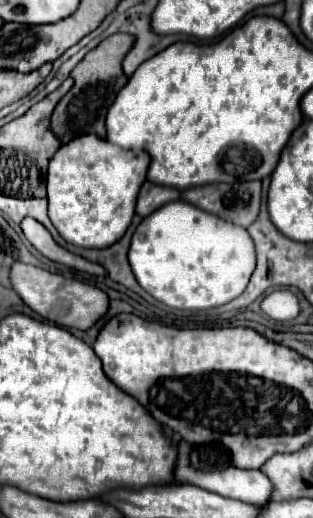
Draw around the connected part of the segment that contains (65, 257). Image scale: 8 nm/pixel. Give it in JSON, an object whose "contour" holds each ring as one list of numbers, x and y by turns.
{"contour":[[26,217,26,219,22,221,22,231,24,231,26,239,28,239,44,257,48,257,48,259,52,259,52,261,56,261,56,263,62,263,62,265,66,265,66,267,72,267,72,269,90,273,90,275,102,275,102,277,108,275,102,265,92,263,92,261,88,261,88,259,80,257,80,255,74,255,74,253,66,251,64,247,60,247,60,245,52,239,50,231,48,231,42,223,38,223,38,221]]}

